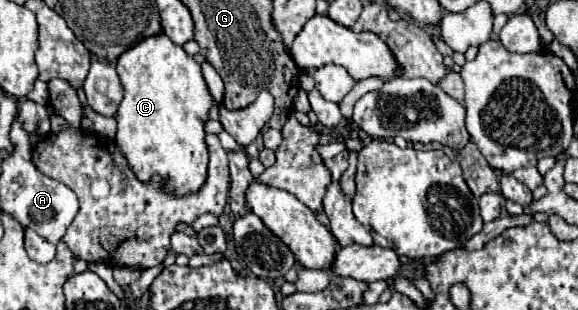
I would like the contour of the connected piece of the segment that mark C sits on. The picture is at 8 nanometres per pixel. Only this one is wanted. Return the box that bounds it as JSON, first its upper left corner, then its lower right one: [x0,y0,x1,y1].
[114,35,214,195]

